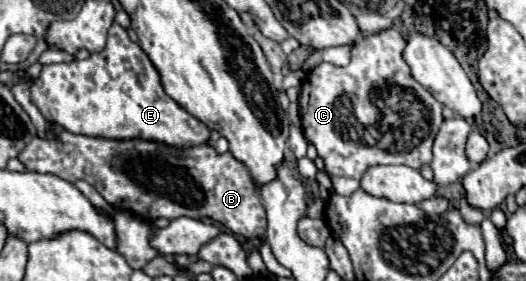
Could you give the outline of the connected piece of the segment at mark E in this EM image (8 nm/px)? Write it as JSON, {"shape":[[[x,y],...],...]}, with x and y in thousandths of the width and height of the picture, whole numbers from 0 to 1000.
{"shape":[[[215,82],[207,103],[203,160],[196,181],[177,189],[162,217],[101,224],[86,231],[78,267],[59,295],[59,359],[82,402],[93,438],[105,438],[131,473],[200,488],[200,495],[298,495],[298,509],[321,509],[321,523],[375,523],[375,509],[397,509],[397,452],[344,388],[306,310],[306,281],[276,181],[253,153],[241,110]]]}

